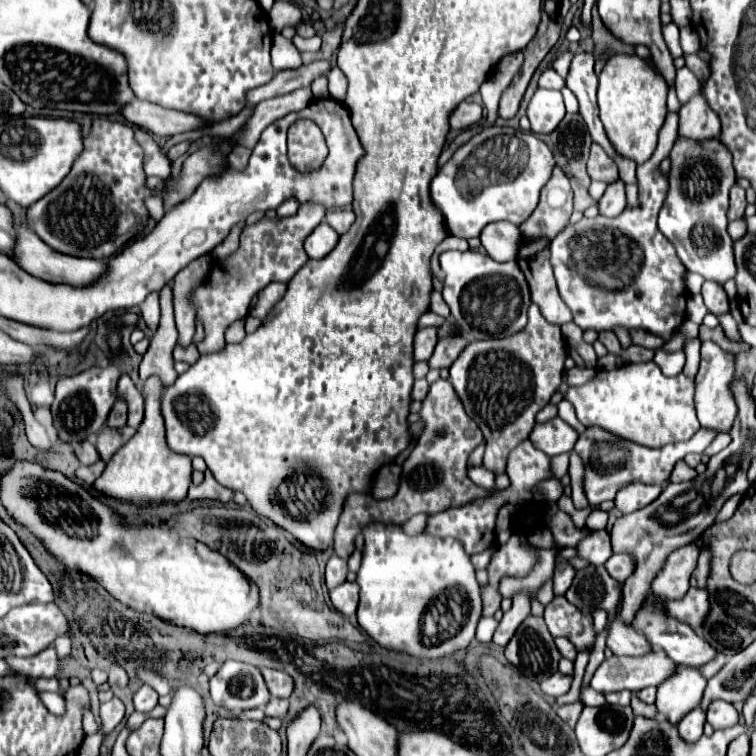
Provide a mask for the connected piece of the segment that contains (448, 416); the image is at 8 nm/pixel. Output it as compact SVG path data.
M436 380L430 386L426 398L422 400L420 420L424 422L424 428L410 456L402 464L398 492L386 500L376 500L370 494L348 494L332 542L334 554L340 558L348 560L354 552L356 534L360 534L368 522L404 524L414 514L436 514L452 506L462 506L478 496L478 486L474 486L474 482L466 476L466 460L470 452L484 442L484 436L476 422L472 422L472 418L464 412L464 406L448 380Z

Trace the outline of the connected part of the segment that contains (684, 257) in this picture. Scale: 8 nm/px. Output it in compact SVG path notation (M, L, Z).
M676 138L670 152L668 194L658 216L658 228L674 244L676 254L688 272L698 272L706 280L718 284L724 284L736 274L732 238L726 230L728 192L734 182L732 154L718 138L708 138L708 142Z

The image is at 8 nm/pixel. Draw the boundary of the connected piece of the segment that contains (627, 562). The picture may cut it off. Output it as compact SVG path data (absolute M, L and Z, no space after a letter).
M614 554L614 556L604 564L604 568L606 568L606 572L608 572L614 580L622 582L622 580L626 580L626 578L632 574L632 560L630 560L628 554Z

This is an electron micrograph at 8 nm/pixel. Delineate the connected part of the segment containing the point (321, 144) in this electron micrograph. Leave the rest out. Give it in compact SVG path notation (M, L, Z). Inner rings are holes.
M296 120L288 130L288 156L298 170L314 170L326 158L328 148L320 128L312 120Z

